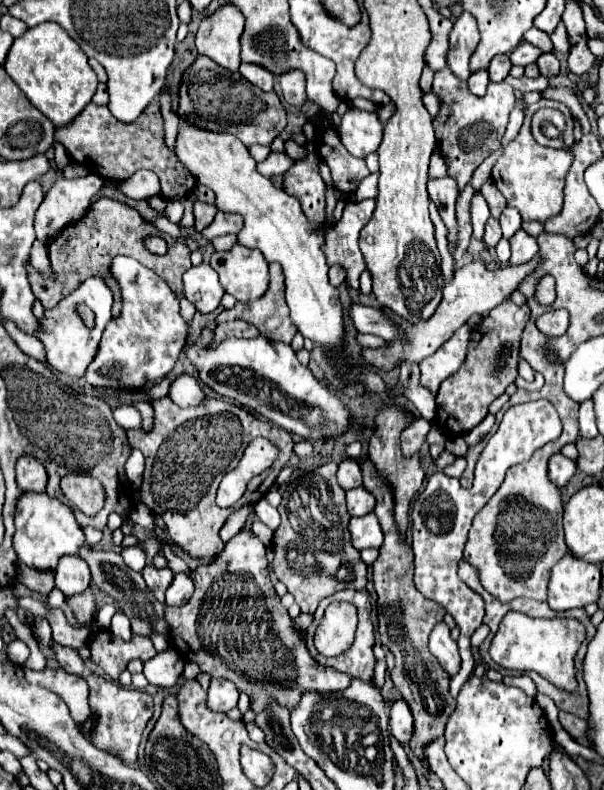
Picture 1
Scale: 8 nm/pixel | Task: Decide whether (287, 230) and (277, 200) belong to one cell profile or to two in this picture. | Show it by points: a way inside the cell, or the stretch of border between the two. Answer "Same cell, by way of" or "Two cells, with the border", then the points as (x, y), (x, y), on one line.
Same cell, by way of (277, 215)

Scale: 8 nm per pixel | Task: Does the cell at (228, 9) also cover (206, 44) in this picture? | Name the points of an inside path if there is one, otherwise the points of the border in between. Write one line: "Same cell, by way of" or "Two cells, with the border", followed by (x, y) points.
Same cell, by way of (220, 27)

